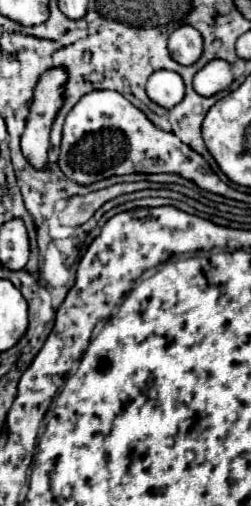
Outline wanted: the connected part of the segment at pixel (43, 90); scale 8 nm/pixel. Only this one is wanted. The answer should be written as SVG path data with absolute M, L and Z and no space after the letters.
M57 67L47 71L35 89L27 127L25 127L25 133L21 135L21 151L35 169L47 167L49 131L59 107L63 105L65 79L67 79L67 73L61 67Z

